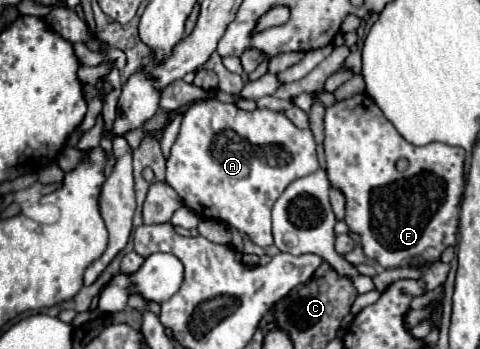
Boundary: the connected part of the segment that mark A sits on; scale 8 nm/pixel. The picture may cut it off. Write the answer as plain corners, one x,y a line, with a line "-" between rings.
204,100
204,102
194,102
184,120
182,120
182,126
180,126
180,134
172,146
172,152
170,152
170,158
166,160
166,182
178,192
178,196
184,200
184,204
194,210
200,218
206,218
206,220
222,220
226,222
230,228
236,228
240,230
242,234
248,234
252,238
254,244
258,246
270,246
272,244
272,224
270,224
270,208
274,204
274,200
278,200
278,196
286,190
286,184
294,182
296,178
302,178
302,176
308,176
310,172
316,172
318,170
318,160
316,160
316,142
314,142
314,136
310,130
300,130
296,128
282,112
274,112
274,110
268,110
268,108
256,108
254,112
246,112
242,108
238,108
236,104
224,104
220,100

